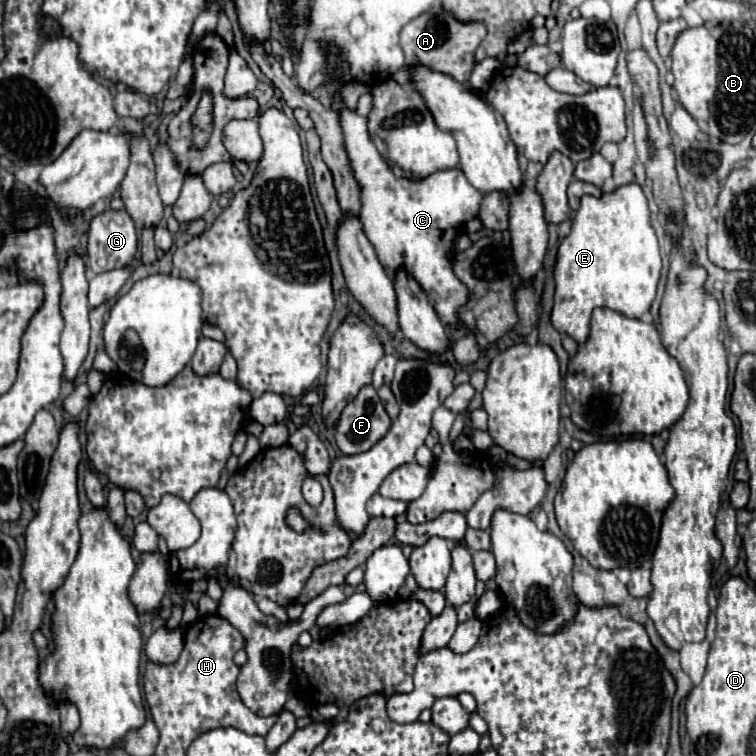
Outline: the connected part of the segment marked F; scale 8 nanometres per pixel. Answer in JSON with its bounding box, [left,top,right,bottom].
[335,385,391,455]

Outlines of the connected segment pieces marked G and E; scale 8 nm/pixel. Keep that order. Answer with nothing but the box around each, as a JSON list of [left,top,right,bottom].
[[87,209,139,273],[551,183,659,345]]

